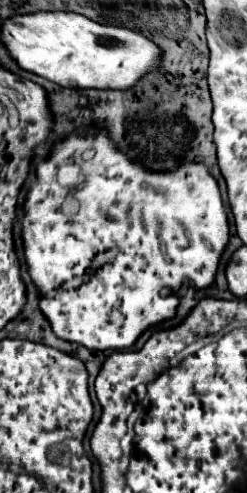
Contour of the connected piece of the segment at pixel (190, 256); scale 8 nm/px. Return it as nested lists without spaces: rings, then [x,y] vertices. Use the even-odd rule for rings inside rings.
[[[99,132],[92,140],[76,138],[74,134],[64,142],[56,144],[50,158],[36,168],[36,182],[28,192],[26,212],[22,218],[22,236],[26,248],[28,270],[44,294],[40,300],[40,310],[50,320],[52,330],[58,338],[82,344],[90,350],[124,350],[130,348],[136,338],[152,324],[168,320],[176,314],[178,298],[176,290],[184,280],[192,280],[196,288],[206,288],[214,282],[216,266],[220,254],[228,244],[228,220],[222,204],[218,182],[210,176],[204,164],[186,164],[170,174],[152,174],[132,164],[110,138],[108,132]],[[84,142],[94,142],[94,158],[84,164],[86,182],[80,190],[80,208],[74,216],[62,212],[62,186],[58,184],[58,166],[62,166],[62,156],[70,158],[74,154],[84,154]],[[118,246],[118,256],[98,268],[92,280],[80,284],[78,288],[64,288],[76,276],[82,276],[92,258],[98,252]]]

